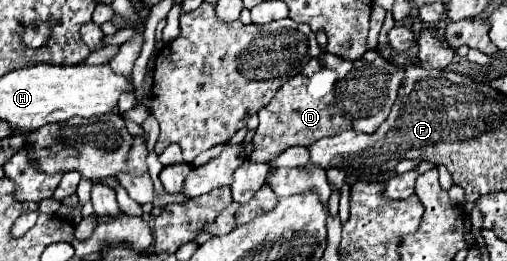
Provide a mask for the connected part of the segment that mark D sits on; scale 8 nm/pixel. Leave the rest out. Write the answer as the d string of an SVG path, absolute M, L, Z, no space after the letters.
M322 53L310 59L308 65L286 81L274 99L258 111L260 125L254 135L254 151L250 161L270 161L292 145L310 145L322 137L332 137L342 131L374 133L388 117L400 83L404 79L404 67L386 63L382 67L346 61L330 53Z

